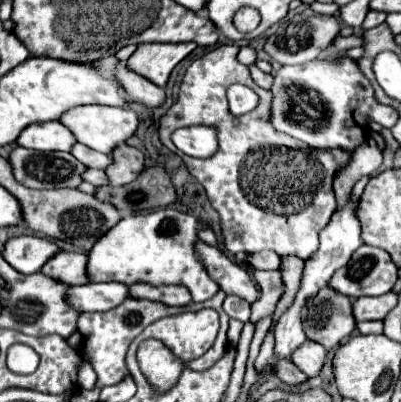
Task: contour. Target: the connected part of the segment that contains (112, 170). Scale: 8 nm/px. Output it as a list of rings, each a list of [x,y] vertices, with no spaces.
[[[119,145],[117,149],[113,149],[111,153],[113,163],[105,169],[109,185],[127,185],[129,181],[137,179],[137,175],[141,173],[141,169],[145,167],[145,157],[139,149],[129,147],[129,145]]]

